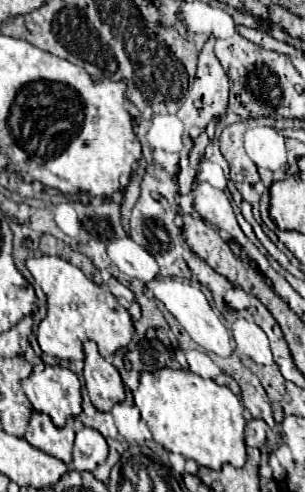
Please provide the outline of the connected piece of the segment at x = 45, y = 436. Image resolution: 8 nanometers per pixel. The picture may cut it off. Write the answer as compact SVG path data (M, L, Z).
M37 411L31 413L31 419L25 431L25 441L31 443L33 447L71 465L73 439L75 439L75 419L69 417L63 427L55 427L49 415L37 413Z

